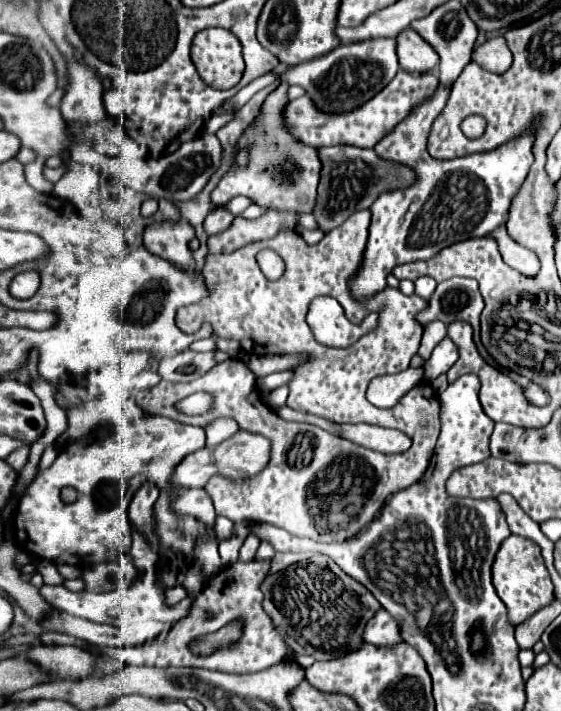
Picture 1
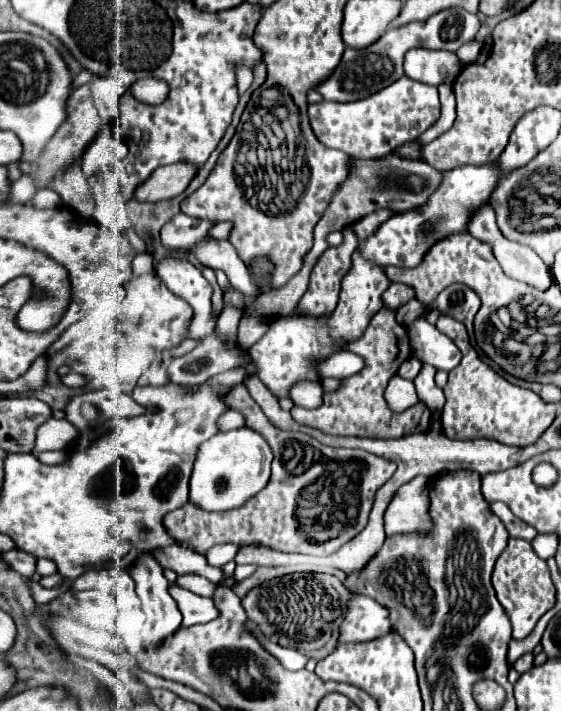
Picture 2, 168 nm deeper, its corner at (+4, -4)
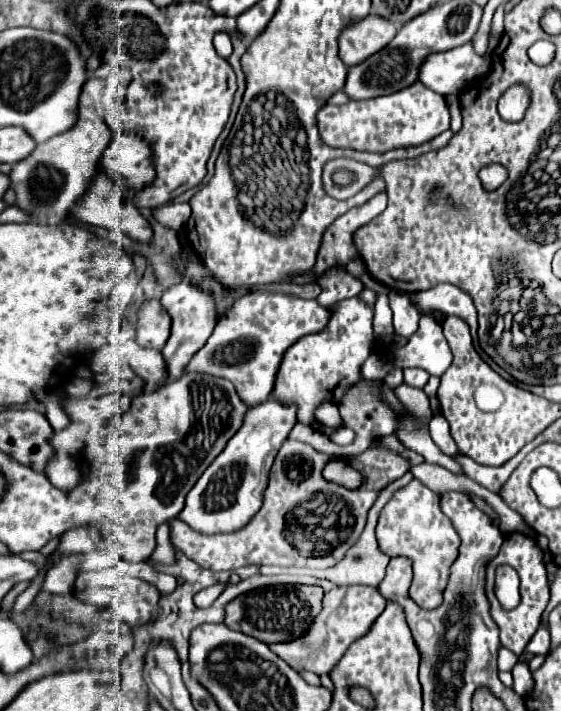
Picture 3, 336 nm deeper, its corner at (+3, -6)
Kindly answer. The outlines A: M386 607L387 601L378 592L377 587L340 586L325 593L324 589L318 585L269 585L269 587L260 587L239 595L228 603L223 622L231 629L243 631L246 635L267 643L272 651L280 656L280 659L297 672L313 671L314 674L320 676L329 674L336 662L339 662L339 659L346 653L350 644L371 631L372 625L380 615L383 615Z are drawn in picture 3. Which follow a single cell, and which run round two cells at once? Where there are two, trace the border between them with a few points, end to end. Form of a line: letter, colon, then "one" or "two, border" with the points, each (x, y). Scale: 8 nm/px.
A: two, border (325, 593), (319, 615), (302, 637), (288, 642), (274, 642), (270, 645)

